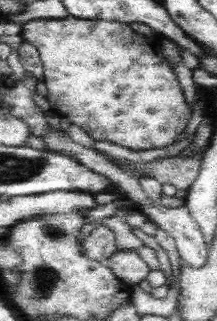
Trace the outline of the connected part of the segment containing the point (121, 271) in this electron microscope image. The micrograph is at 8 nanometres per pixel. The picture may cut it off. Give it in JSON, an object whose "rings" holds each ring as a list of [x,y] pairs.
{"rings":[[[119,248],[105,259],[105,263],[113,268],[118,276],[125,282],[137,285],[145,284],[149,264],[145,262],[138,248]]]}

